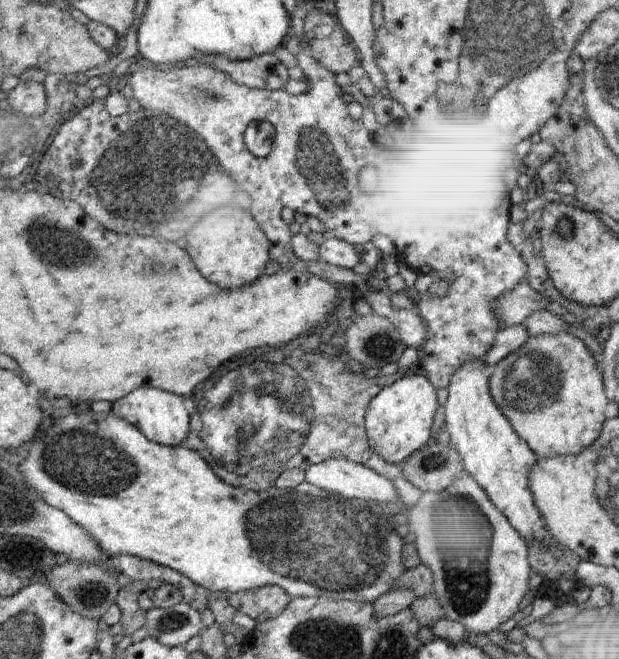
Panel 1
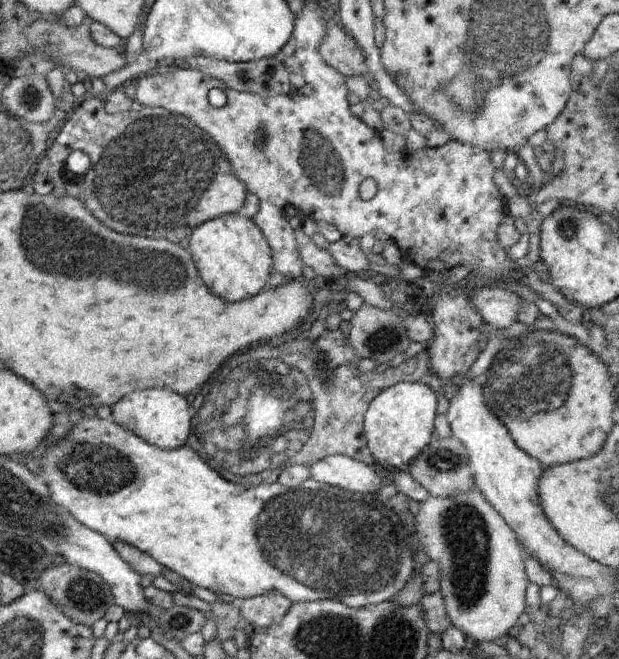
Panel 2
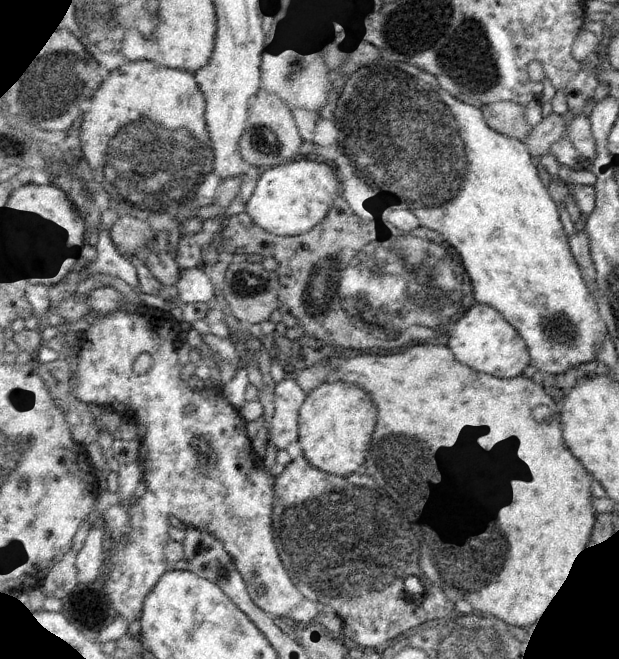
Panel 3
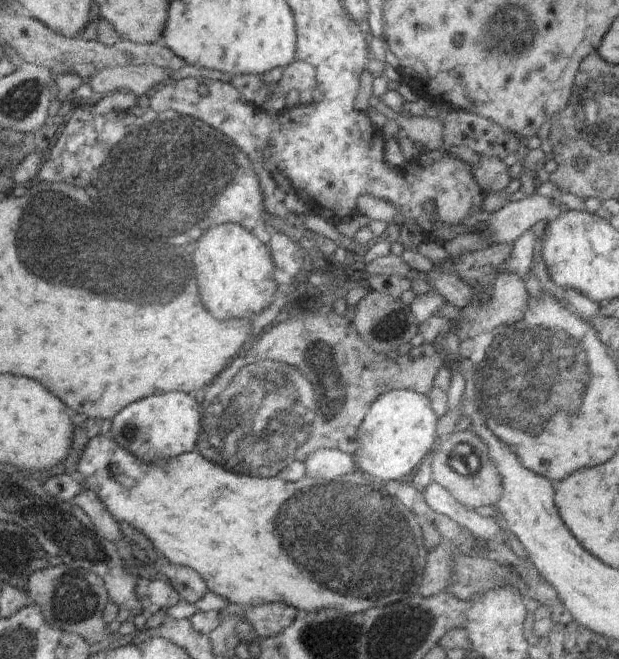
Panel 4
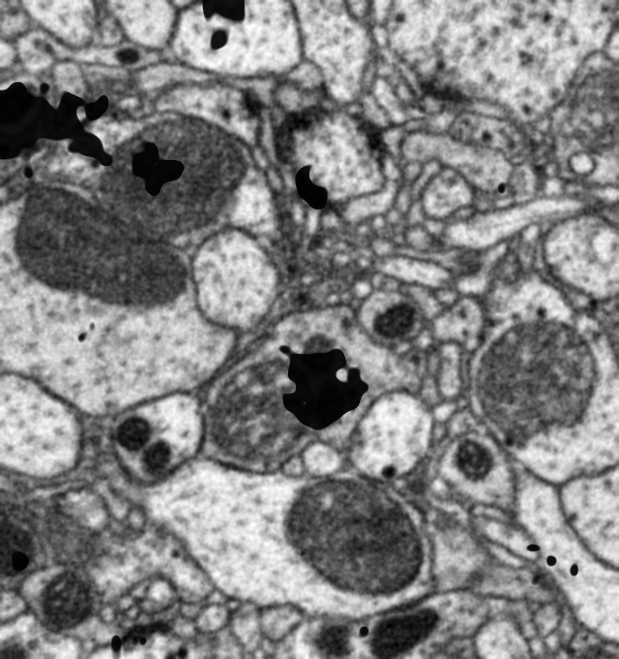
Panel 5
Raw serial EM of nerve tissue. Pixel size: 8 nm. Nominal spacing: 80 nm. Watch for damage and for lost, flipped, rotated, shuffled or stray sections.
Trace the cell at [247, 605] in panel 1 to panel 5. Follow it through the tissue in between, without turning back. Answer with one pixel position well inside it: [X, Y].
[278, 622]

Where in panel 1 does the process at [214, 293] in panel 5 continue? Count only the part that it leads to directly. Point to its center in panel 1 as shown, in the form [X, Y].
[230, 248]

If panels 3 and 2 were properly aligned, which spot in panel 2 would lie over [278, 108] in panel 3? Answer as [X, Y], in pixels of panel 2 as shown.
[461, 494]

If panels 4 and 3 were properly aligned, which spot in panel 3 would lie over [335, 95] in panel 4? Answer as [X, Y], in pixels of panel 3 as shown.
[155, 508]

